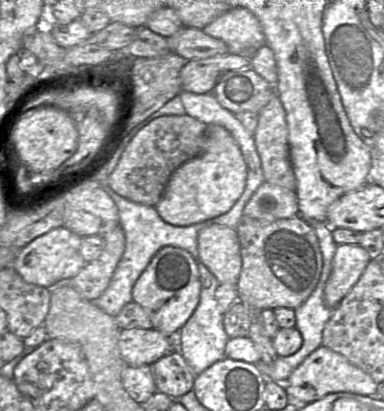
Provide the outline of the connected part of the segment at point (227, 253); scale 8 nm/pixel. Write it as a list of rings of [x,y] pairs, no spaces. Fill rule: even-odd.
[[[211,225],[198,235],[198,254],[219,284],[237,284],[242,260],[236,229]]]

